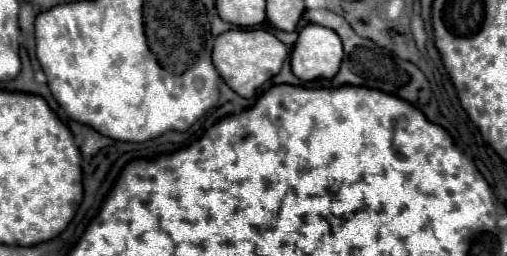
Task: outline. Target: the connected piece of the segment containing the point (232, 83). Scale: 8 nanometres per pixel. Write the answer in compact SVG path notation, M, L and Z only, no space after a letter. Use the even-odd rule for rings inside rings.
M237 29L237 31L227 31L215 37L213 45L213 65L221 79L241 97L251 99L255 91L275 77L281 71L283 61L287 59L289 49L269 31L263 29Z

